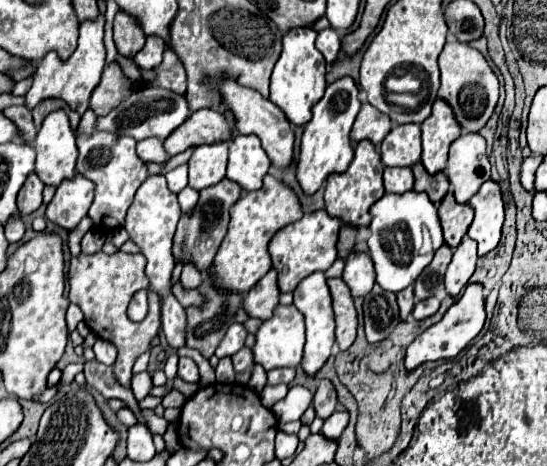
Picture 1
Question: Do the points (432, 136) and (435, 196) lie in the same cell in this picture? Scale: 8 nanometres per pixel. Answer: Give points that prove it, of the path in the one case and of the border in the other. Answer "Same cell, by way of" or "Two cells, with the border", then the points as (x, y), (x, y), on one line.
Two cells, with the border (420, 162), (423, 164), (423, 167), (425, 167), (429, 175), (436, 175), (437, 173), (445, 172)

